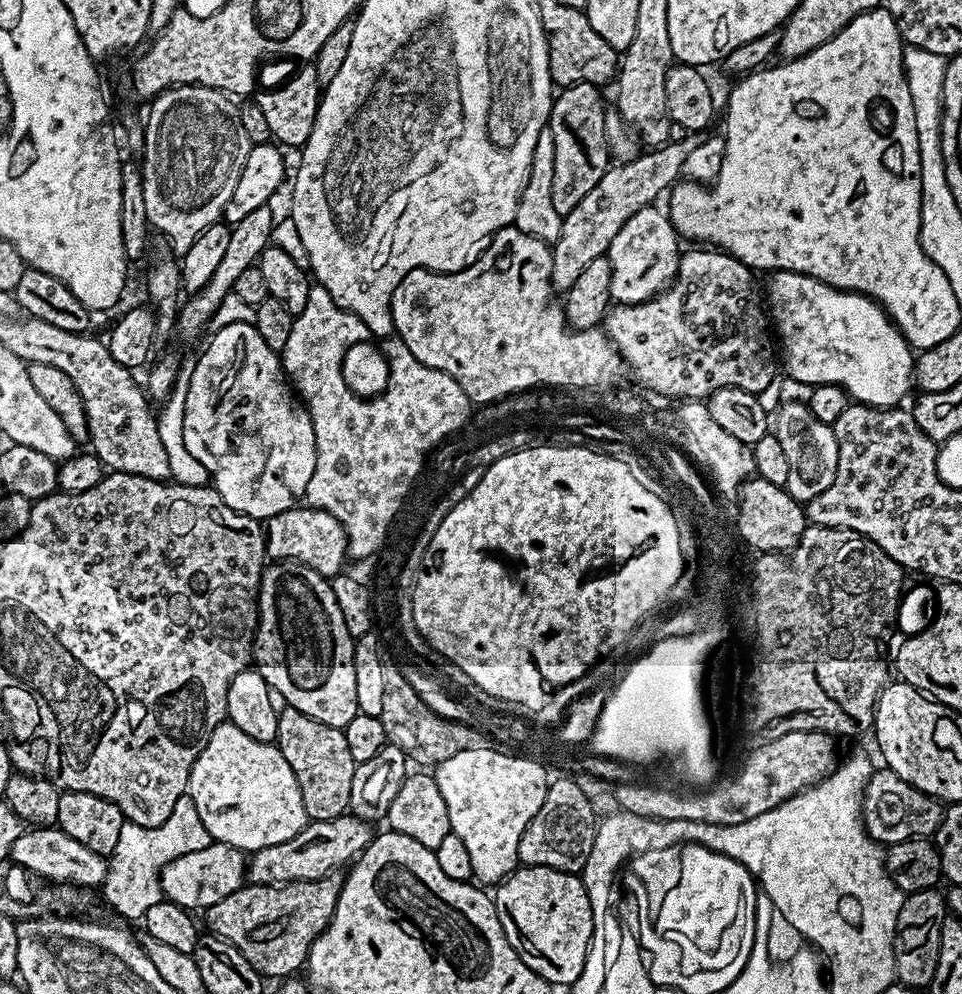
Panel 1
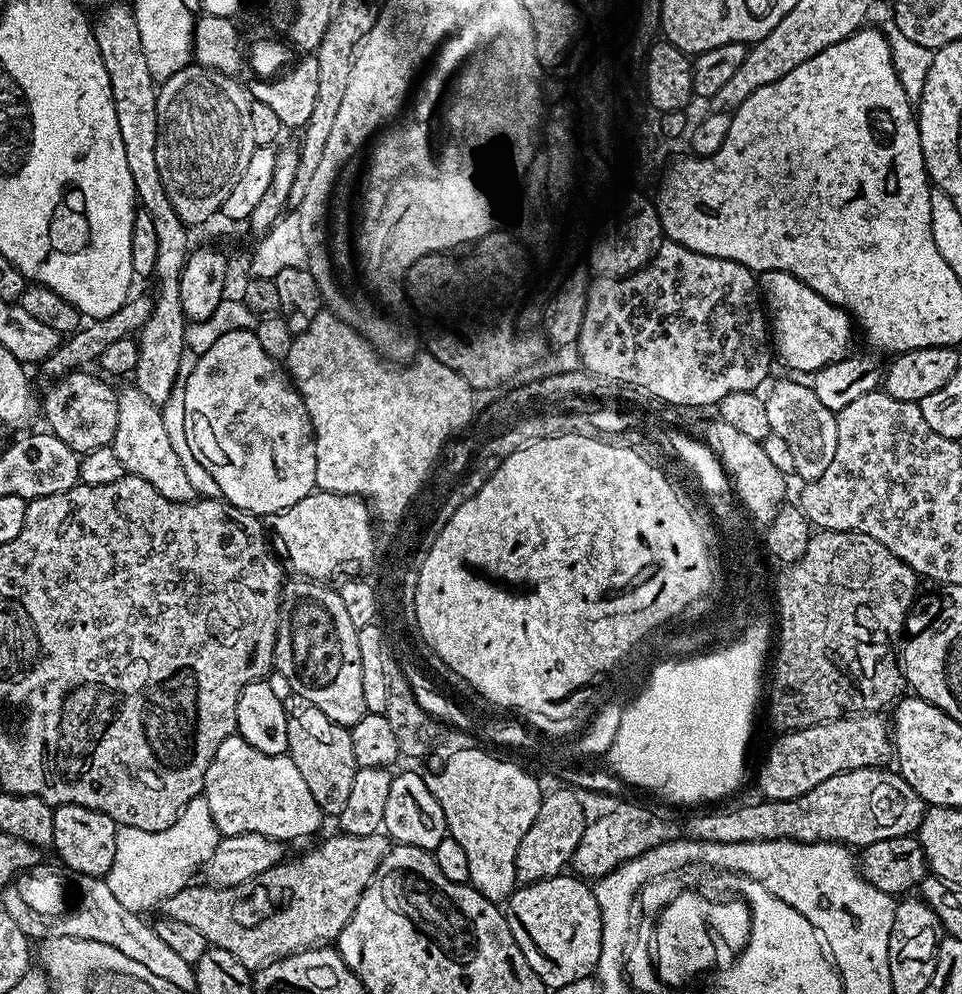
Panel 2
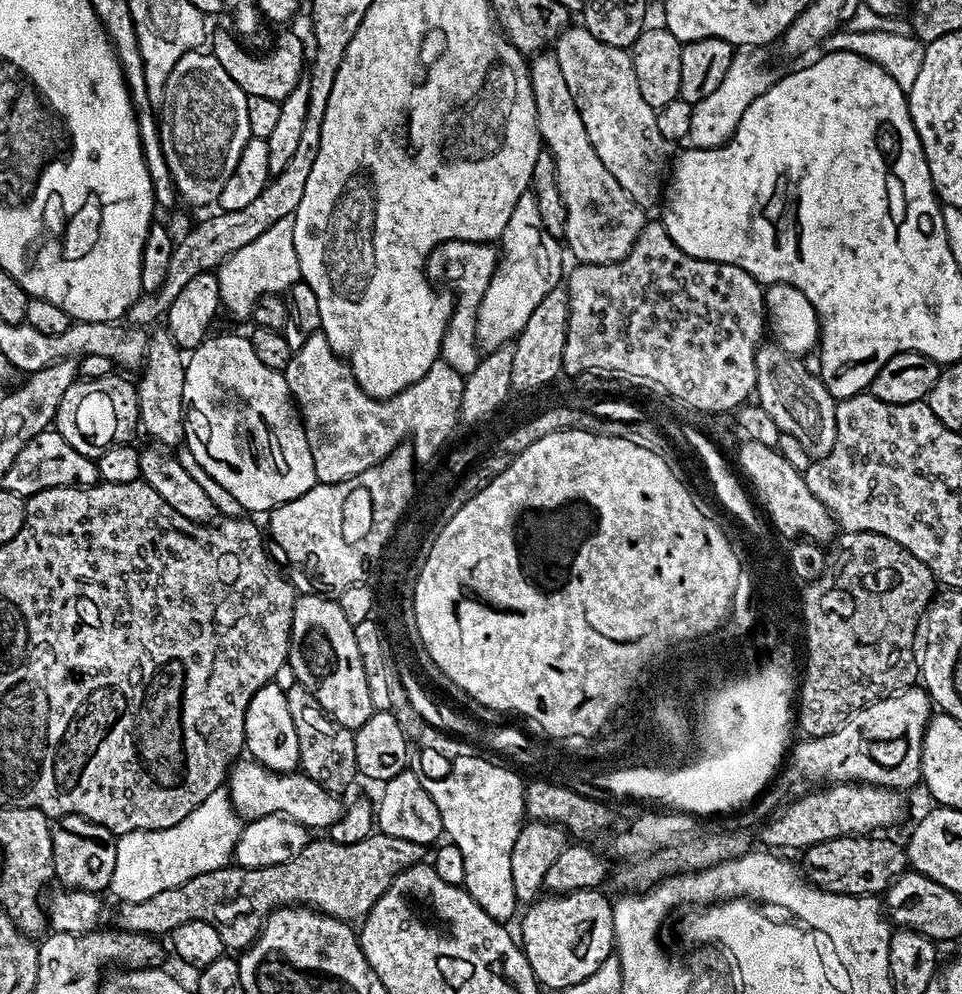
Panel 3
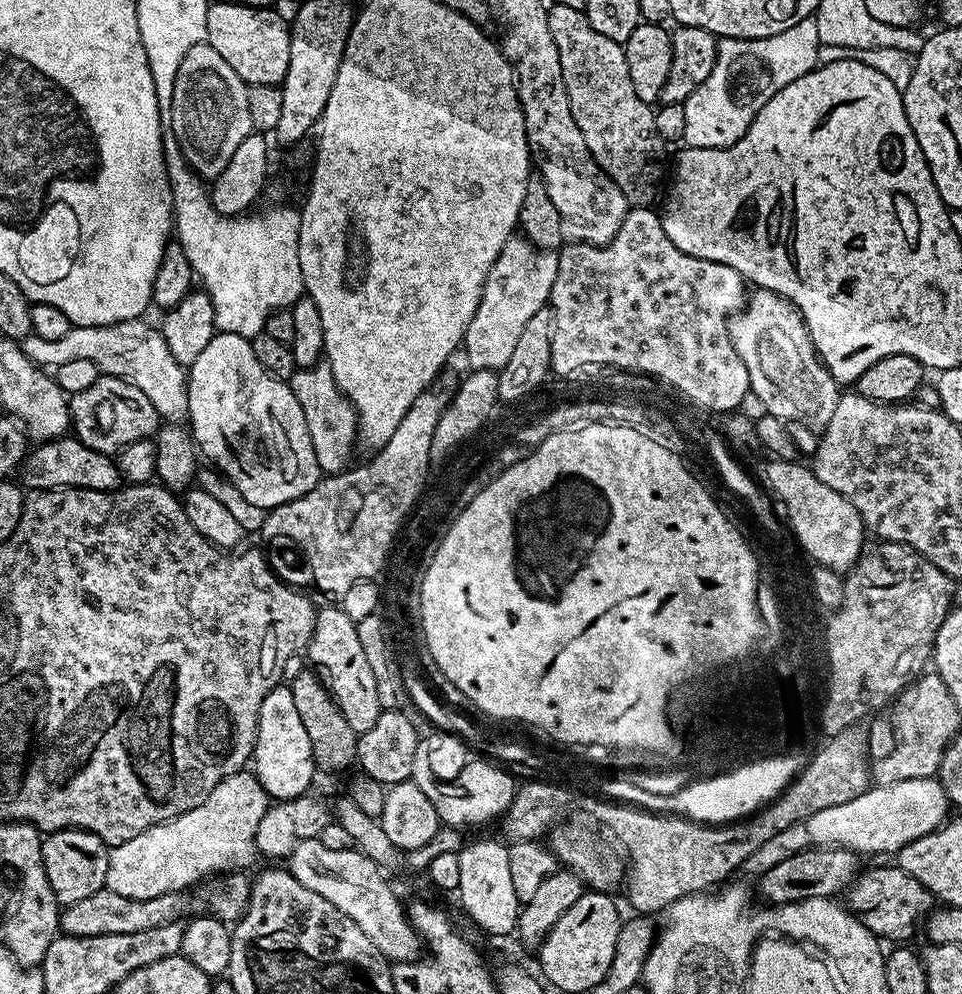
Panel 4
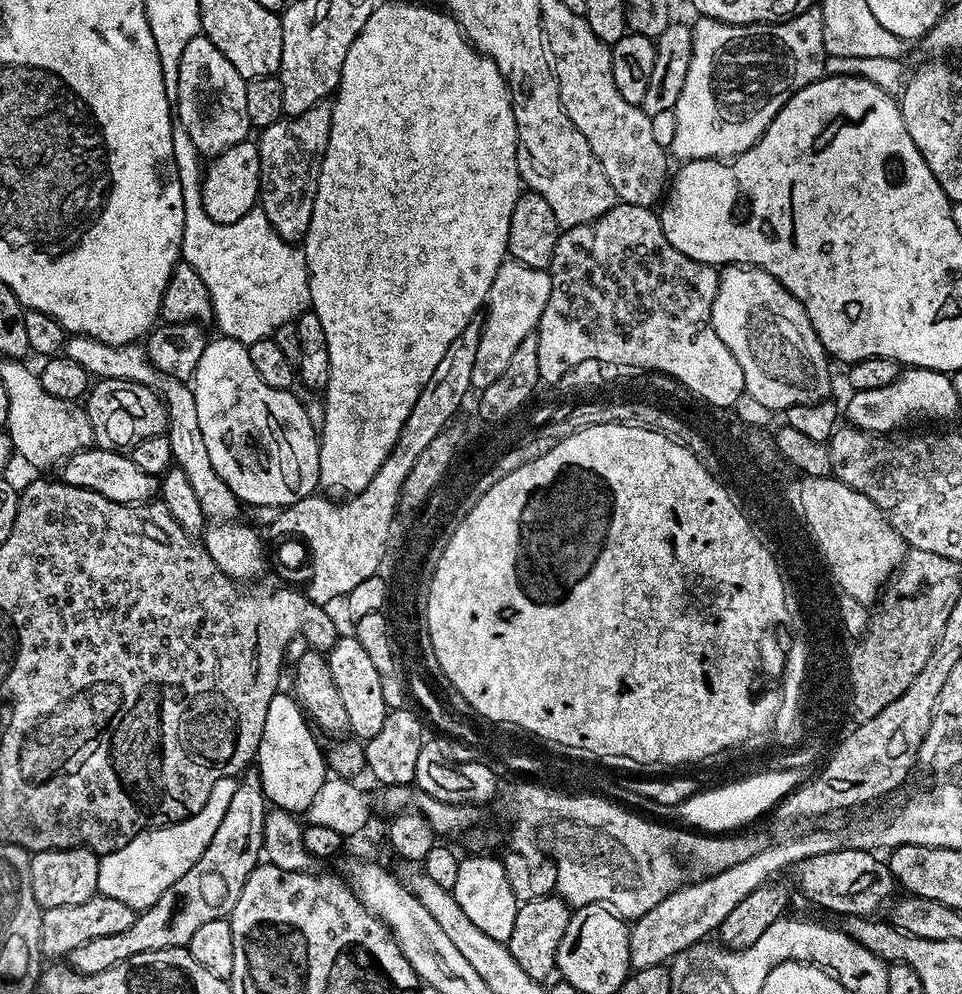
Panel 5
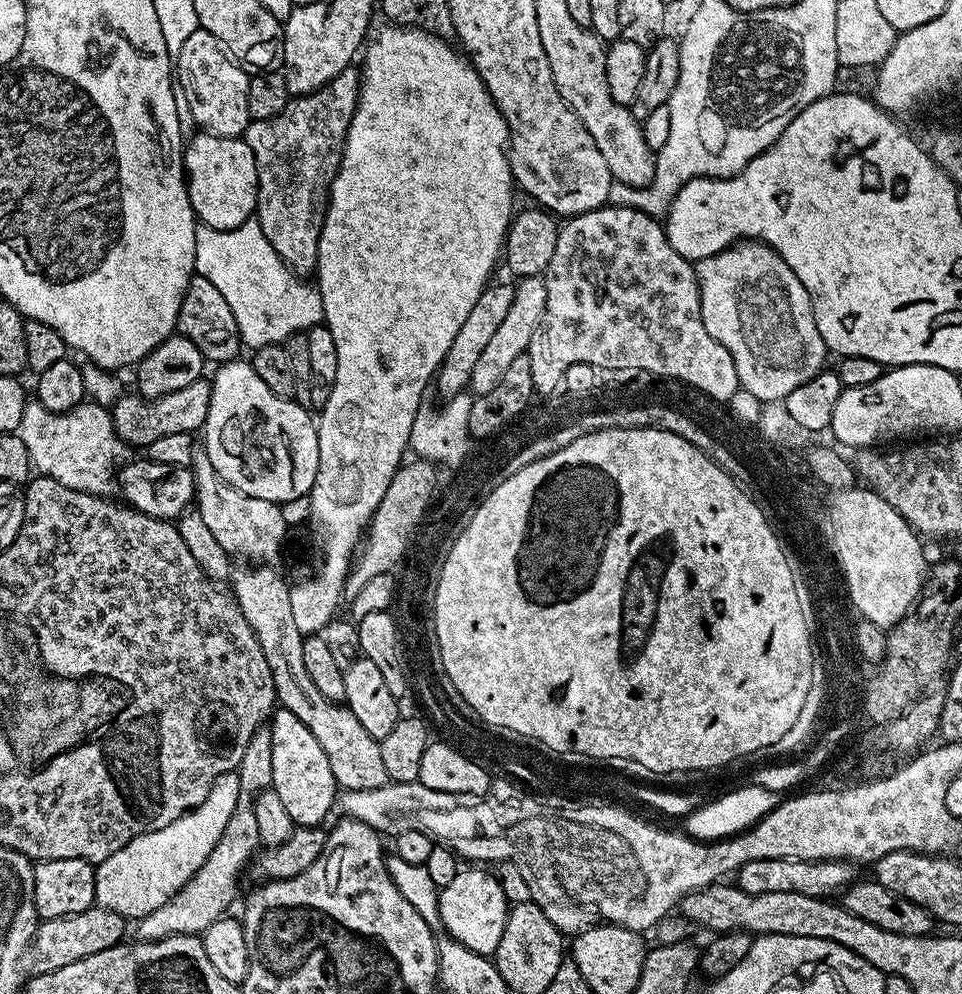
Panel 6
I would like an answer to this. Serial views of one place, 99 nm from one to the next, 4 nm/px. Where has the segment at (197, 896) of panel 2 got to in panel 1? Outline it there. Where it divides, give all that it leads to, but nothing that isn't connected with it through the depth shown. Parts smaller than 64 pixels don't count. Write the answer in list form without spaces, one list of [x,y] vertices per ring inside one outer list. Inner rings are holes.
[[[339,875],[320,880],[295,880],[289,884],[249,884],[234,890],[222,902],[214,902],[204,913],[207,931],[230,942],[254,966],[261,977],[292,978],[308,963],[308,951],[327,930],[338,906],[342,883]]]

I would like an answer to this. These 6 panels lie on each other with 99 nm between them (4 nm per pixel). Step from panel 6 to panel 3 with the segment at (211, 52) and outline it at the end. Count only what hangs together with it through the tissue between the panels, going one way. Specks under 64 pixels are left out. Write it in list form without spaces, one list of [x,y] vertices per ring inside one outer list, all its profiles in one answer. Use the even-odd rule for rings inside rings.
[[[197,50],[195,52],[187,52],[182,54],[182,58],[178,58],[178,66],[174,66],[174,70],[170,70],[170,78],[166,78],[166,86],[164,87],[164,103],[158,112],[158,123],[160,125],[160,141],[162,142],[162,154],[166,158],[166,166],[170,166],[170,174],[172,181],[176,187],[176,195],[181,201],[185,200],[188,204],[200,208],[203,204],[215,205],[222,194],[222,186],[226,186],[230,174],[234,174],[234,166],[238,166],[238,158],[242,158],[242,150],[246,146],[248,140],[253,139],[250,134],[250,121],[246,119],[246,102],[248,95],[238,86],[238,82],[234,82],[234,78],[230,78],[230,74],[226,74],[226,70],[222,70],[222,65],[218,63],[218,58],[214,58],[211,51]]]

